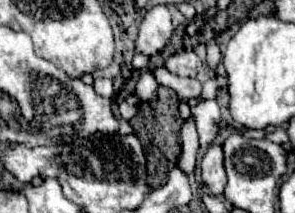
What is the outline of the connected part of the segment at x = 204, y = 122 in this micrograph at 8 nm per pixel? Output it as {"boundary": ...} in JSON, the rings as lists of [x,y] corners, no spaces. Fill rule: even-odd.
{"boundary":[[[189,100],[189,104],[191,104],[191,114],[195,116],[195,124],[197,124],[199,144],[205,148],[219,134],[217,126],[215,126],[221,120],[217,100],[203,100],[203,102],[201,100]]]}

